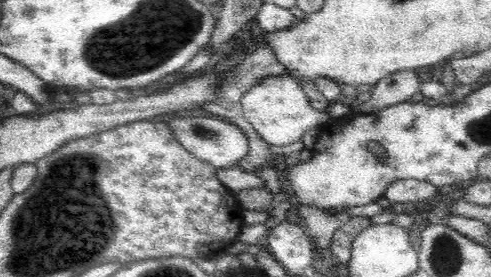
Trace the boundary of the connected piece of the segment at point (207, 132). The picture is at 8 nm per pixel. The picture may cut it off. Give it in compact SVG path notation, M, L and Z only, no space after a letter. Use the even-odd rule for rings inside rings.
M203 114L187 118L175 116L167 122L167 126L171 127L175 138L183 148L216 169L238 164L249 152L246 133L238 126L224 120L206 117Z

